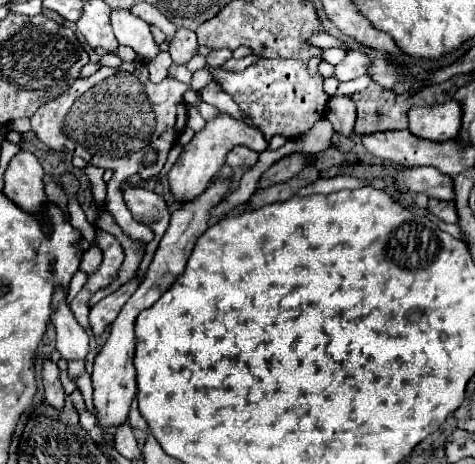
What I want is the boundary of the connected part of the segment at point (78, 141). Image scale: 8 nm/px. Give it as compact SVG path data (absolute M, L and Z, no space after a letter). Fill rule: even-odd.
M125 62L117 68L103 66L93 76L73 82L73 86L55 100L45 102L33 114L31 128L49 148L79 156L87 164L105 170L111 168L115 174L109 186L119 188L119 184L133 174L139 174L141 180L149 180L163 170L167 154L179 136L179 112L187 110L183 100L185 92L187 84L173 78L153 84L143 62ZM151 148L159 152L159 160L151 168L141 168L141 158Z

